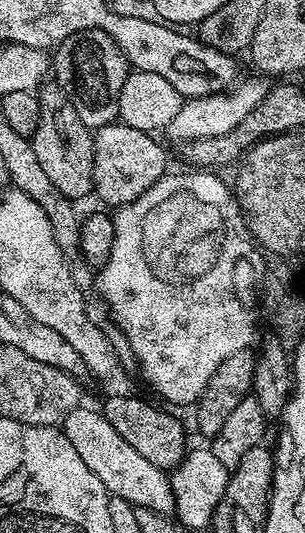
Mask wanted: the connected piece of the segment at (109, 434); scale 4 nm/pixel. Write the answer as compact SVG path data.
M87 404L75 406L64 418L62 429L66 440L70 440L78 456L82 456L86 468L90 468L90 472L102 480L111 497L126 500L134 507L150 508L159 514L171 515L175 511L171 477L150 464L150 460L139 454L127 440L122 440L114 424L110 424L99 409L91 410Z

